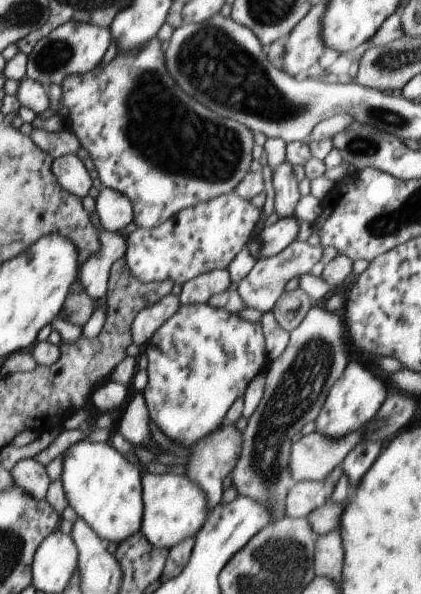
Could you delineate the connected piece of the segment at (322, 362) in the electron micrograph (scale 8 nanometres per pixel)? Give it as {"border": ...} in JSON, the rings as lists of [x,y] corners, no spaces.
{"border":[[[321,302],[313,304],[301,323],[289,332],[281,354],[268,363],[262,396],[243,432],[242,457],[232,471],[232,483],[239,496],[269,503],[271,524],[285,515],[286,495],[293,485],[290,436],[319,415],[331,386],[347,365],[343,327],[337,314],[337,311],[323,311]]]}

